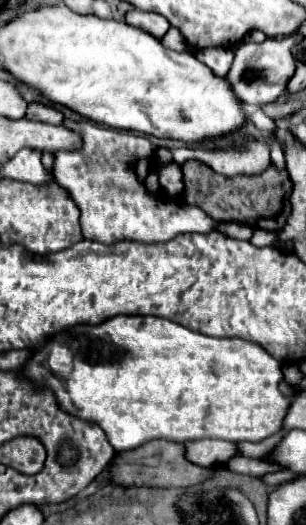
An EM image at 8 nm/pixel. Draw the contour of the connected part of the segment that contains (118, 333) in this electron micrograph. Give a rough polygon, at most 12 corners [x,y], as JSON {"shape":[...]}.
{"shape":[[116,315],[16,371],[116,449],[259,442],[290,399],[244,339]]}

